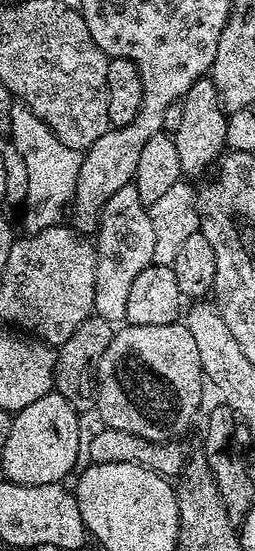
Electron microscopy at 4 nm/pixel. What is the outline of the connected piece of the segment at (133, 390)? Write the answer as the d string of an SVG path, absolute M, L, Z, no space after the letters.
M186 322L123 325L116 330L109 349L105 349L99 362L95 405L104 419L105 427L122 429L124 433L133 433L154 443L170 443L178 440L178 435L185 434L187 426L194 421L199 402L203 399L203 387L205 376L201 353L197 353L197 344L193 342L193 333L189 333Z

